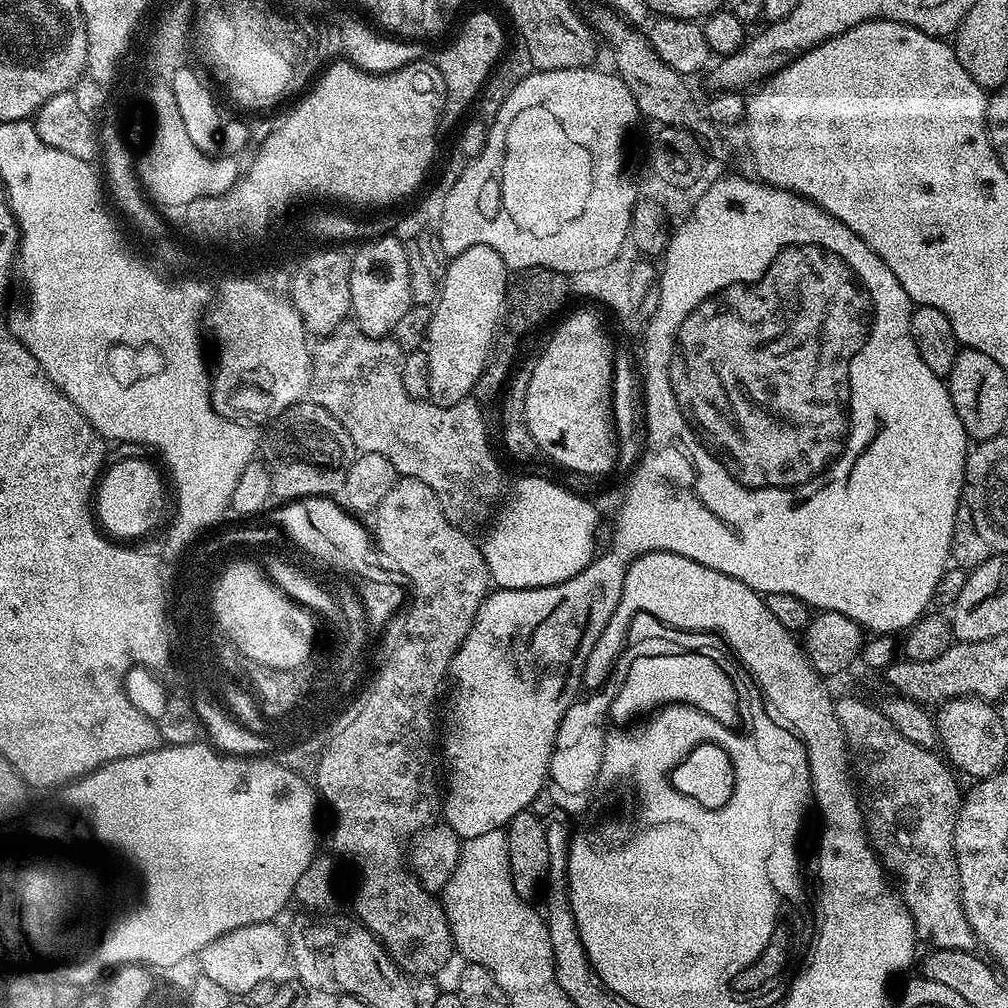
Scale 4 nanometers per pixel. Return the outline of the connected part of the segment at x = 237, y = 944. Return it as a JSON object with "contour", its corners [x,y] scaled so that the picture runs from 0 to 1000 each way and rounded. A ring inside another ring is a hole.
{"contour":[[[277,916],[249,917],[216,931],[207,940],[202,941],[196,949],[201,971],[216,974],[231,989],[245,989],[258,974],[264,974],[275,967],[282,952],[288,948],[288,929],[277,921]]]}

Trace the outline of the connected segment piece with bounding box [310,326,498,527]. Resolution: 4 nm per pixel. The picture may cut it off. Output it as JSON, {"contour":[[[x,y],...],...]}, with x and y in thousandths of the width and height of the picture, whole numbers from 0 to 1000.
{"contour":[[[338,323],[314,341],[317,342],[313,342],[310,354],[309,400],[319,403],[319,407],[339,419],[339,427],[347,431],[354,449],[379,450],[379,454],[393,463],[397,472],[423,478],[423,482],[431,486],[442,514],[446,514],[450,523],[453,520],[468,523],[478,516],[493,490],[492,472],[484,470],[484,462],[488,462],[494,455],[493,449],[488,448],[484,441],[484,421],[480,418],[480,405],[471,396],[459,397],[456,405],[468,405],[468,409],[462,411],[462,419],[440,419],[438,403],[403,391],[403,383],[399,383],[399,363],[403,350],[393,342],[392,336],[364,333],[355,324]]]}

